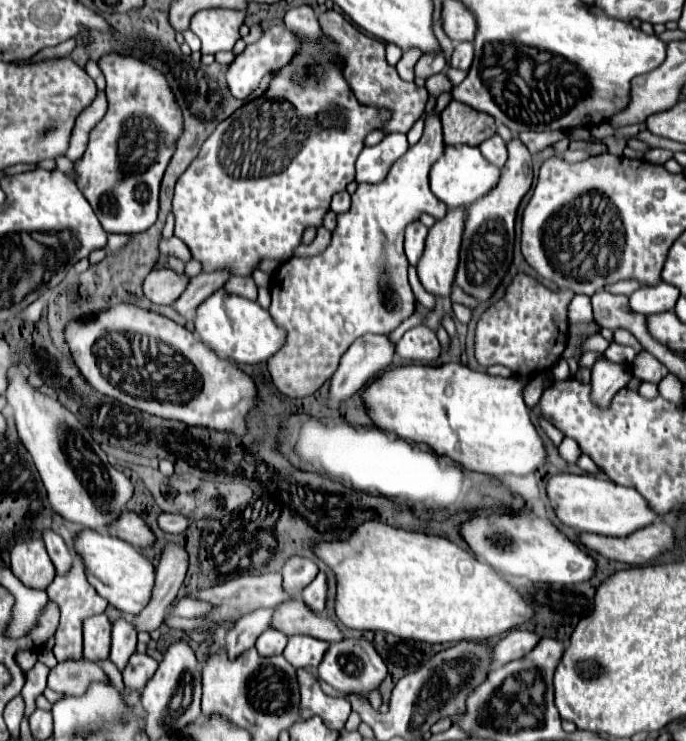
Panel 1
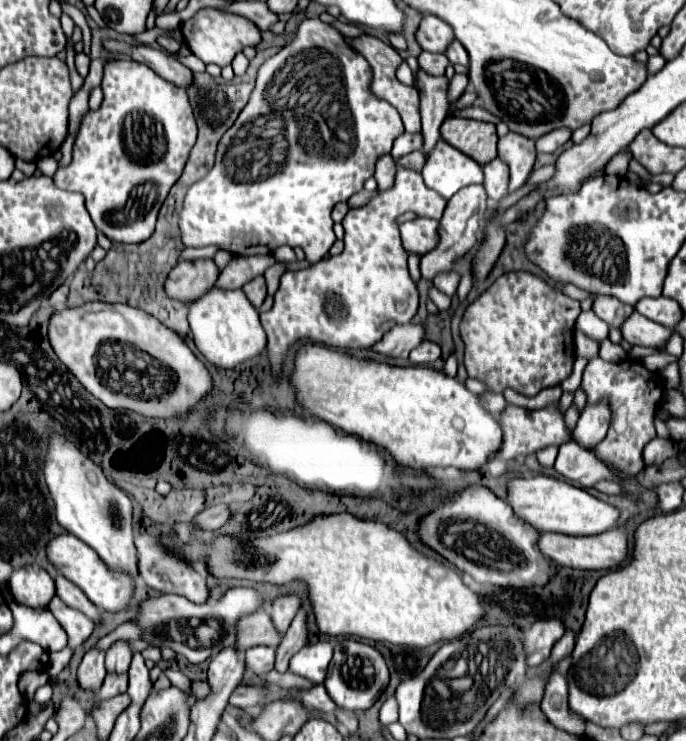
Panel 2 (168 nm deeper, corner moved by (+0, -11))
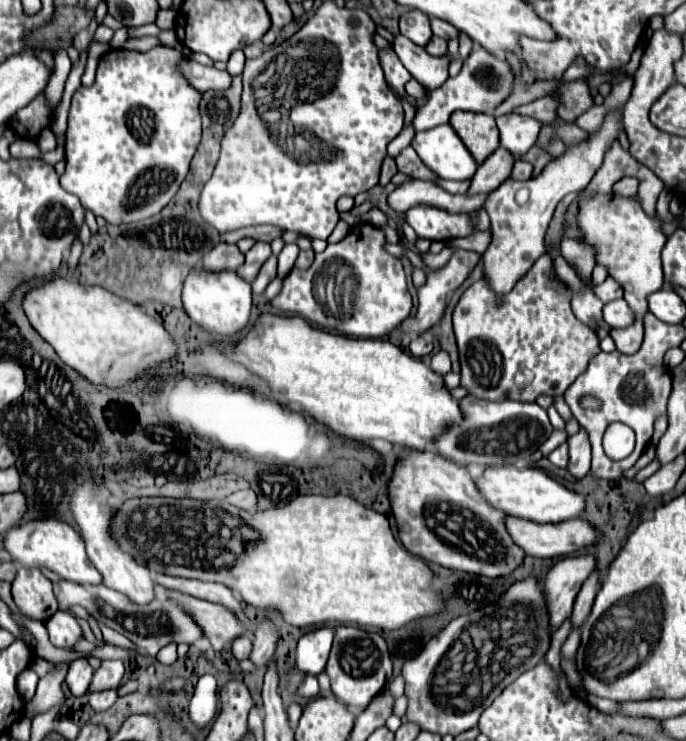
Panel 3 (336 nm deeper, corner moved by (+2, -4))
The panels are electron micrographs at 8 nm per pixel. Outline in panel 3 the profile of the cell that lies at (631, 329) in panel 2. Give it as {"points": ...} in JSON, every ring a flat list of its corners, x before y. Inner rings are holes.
{"points":[[624,299,606,303,602,315,604,315,604,321,608,323,608,327,614,327,614,329,628,327,634,321,634,315,632,315,632,311]]}

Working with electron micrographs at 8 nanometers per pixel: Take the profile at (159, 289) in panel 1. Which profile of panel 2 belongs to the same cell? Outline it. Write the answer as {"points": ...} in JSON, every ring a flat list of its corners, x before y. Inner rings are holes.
{"points":[[210,258,196,262,182,260,168,274,164,282,164,292,170,300,192,304,214,286,218,272,220,270,214,266]]}

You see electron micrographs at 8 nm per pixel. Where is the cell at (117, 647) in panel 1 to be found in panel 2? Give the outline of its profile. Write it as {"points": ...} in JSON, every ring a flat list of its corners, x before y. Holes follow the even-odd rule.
{"points":[[122,672,122,674,108,674,100,692,98,692,98,698,112,698,116,694,122,694,126,692,128,688,128,672]]}

